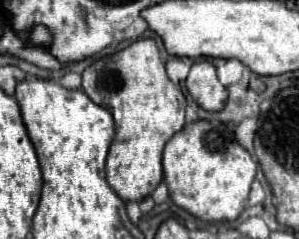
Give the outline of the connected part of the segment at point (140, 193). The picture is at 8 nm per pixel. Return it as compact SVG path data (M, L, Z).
M143 38L117 54L93 62L83 72L83 90L93 102L105 106L117 124L107 156L107 182L121 200L141 202L151 196L163 180L163 148L185 124L185 96L181 88L165 74L165 64L155 40Z

